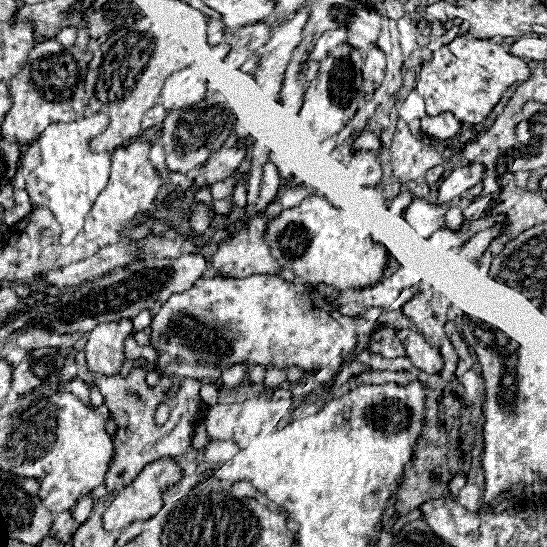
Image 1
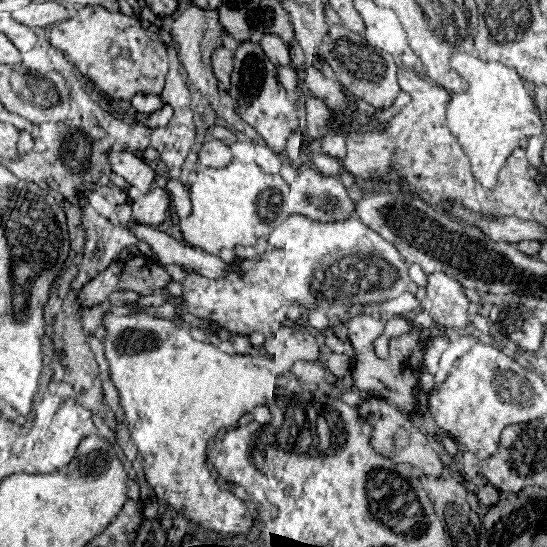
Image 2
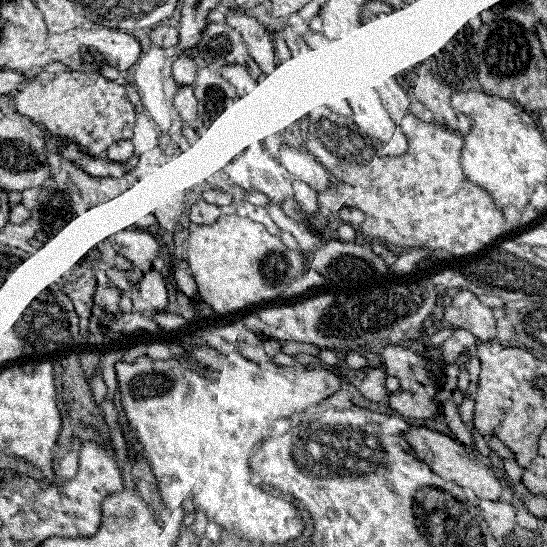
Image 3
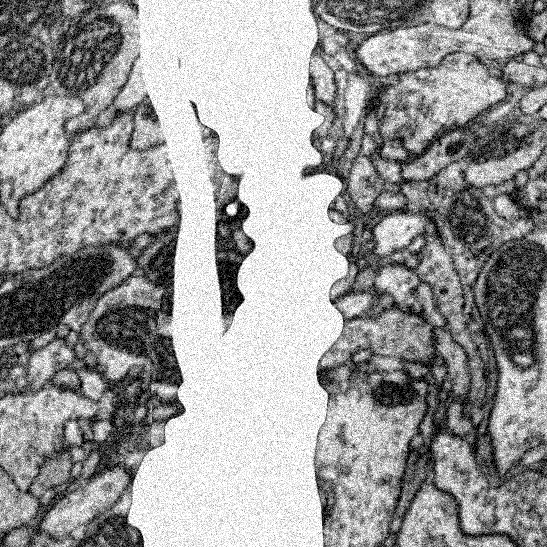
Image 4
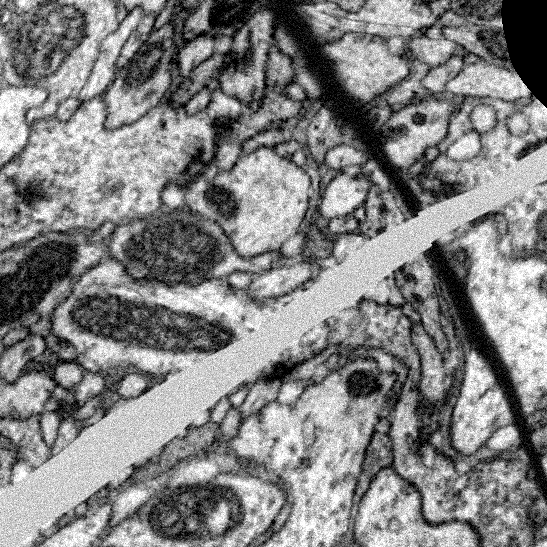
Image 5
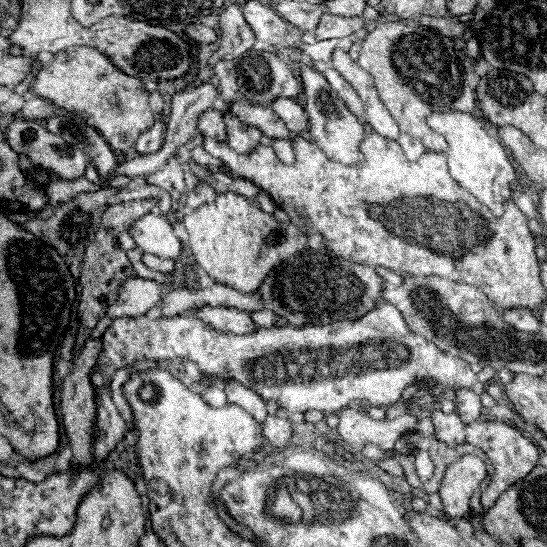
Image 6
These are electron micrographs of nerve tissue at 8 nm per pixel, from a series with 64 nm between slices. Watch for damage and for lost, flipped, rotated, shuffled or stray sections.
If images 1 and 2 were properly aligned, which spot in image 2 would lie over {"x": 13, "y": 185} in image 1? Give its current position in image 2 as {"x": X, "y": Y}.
{"x": 545, "y": 133}

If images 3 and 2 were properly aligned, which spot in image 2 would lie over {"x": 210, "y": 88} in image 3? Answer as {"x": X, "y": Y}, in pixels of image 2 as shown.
{"x": 248, "y": 58}

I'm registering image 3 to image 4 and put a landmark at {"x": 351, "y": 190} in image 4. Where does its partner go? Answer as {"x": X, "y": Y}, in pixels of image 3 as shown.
{"x": 182, "y": 203}

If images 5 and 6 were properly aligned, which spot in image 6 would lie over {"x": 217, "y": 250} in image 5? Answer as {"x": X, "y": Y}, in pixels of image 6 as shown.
{"x": 278, "y": 283}

